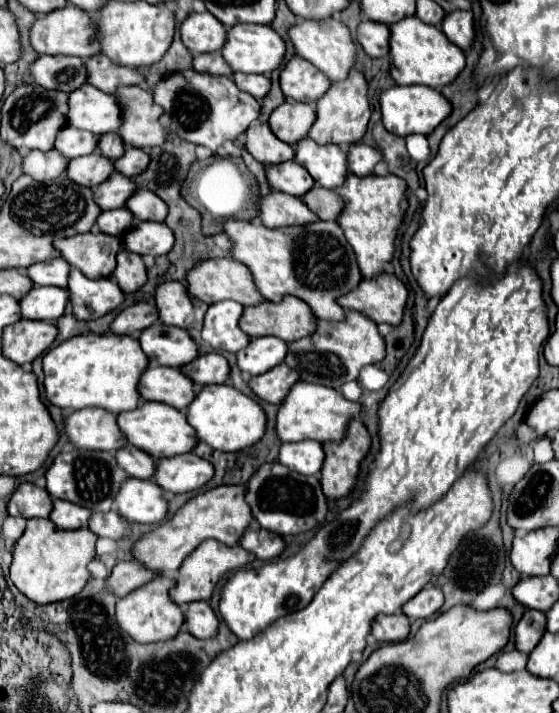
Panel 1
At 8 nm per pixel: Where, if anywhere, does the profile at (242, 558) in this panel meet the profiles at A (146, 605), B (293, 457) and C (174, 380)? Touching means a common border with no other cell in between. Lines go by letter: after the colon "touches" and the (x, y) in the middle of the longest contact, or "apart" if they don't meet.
A: touches (171, 598)
B: apart
C: apart

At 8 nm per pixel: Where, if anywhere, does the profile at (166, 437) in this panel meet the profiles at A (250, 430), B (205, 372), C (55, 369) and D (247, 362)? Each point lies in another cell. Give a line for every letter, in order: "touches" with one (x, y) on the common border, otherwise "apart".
A: touches (191, 426)
B: apart
C: touches (131, 409)
D: apart

